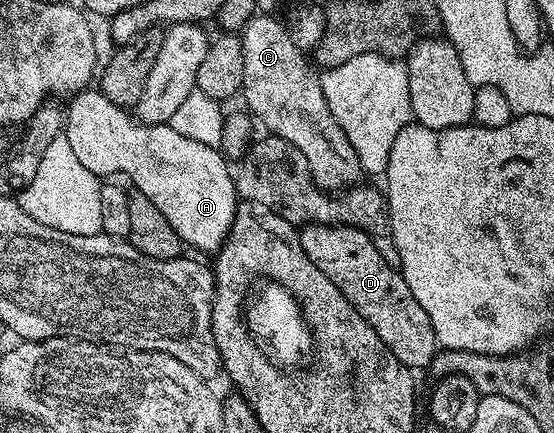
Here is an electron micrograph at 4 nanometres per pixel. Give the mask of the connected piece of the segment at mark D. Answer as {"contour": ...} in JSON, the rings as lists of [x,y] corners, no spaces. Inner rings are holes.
{"contour":[[[316,222],[304,225],[299,235],[307,258],[311,258],[311,262],[315,262],[315,266],[319,266],[319,270],[323,270],[335,286],[339,286],[351,306],[355,306],[357,313],[373,327],[375,334],[383,338],[387,350],[391,350],[399,362],[411,369],[428,369],[439,351],[431,318],[427,318],[427,310],[415,302],[415,294],[411,294],[400,271],[389,264],[379,250],[375,250],[372,238],[351,224]]]}

